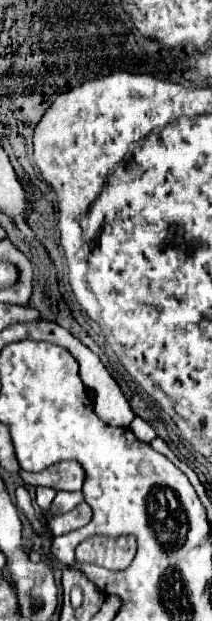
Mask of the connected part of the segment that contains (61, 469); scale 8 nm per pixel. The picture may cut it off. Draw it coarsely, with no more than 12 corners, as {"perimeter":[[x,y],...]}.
{"perimeter":[[61,461],[39,473],[19,471],[25,485],[79,491],[83,469]]}

